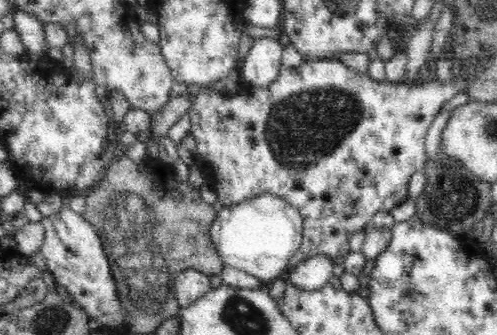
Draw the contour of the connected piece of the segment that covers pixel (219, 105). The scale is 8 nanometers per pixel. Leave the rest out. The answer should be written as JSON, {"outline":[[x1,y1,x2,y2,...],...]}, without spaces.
{"outline":[[317,59,306,60,299,68,282,67,275,82,265,87,250,85,245,94,237,93,230,96,210,89,202,90,194,97,193,106,188,111,191,118,190,135,196,142,195,162,204,173,212,190,216,191,218,200,225,207,248,198,261,196,262,193,269,193,283,199,289,206,293,205,297,208,303,217,303,236,300,249,291,257,291,264,299,264,299,262,317,254,327,254,330,258,335,259,337,256,344,256,349,251,351,235,354,232,363,231,365,224,370,222,376,212,390,212,395,206,403,204,407,199,416,202,415,198,410,198,408,195,407,183,414,172,425,166,427,129,442,110,445,102,451,100,455,94,465,93,467,82,469,79,458,69,454,69,453,78,449,82,440,82,432,72,427,72,424,77,418,77,417,82,408,82,407,80,399,83,379,82,373,80,369,75,359,75,352,67,339,60]]}

